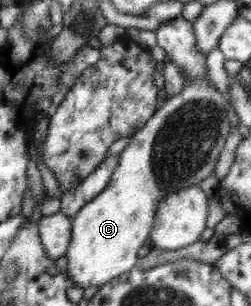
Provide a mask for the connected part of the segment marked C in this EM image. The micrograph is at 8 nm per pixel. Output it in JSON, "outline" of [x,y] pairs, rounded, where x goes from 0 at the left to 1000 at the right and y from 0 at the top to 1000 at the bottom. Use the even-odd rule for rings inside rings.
{"outline":[[[705,59],[637,82],[618,108],[657,186],[709,219],[733,291],[661,327],[574,415],[518,444],[430,611],[287,712],[255,895],[335,948],[398,938],[542,873],[550,820],[598,775],[633,657],[697,624],[789,605],[837,572],[920,418],[896,320],[825,252],[821,183],[781,157],[769,75]]]}

